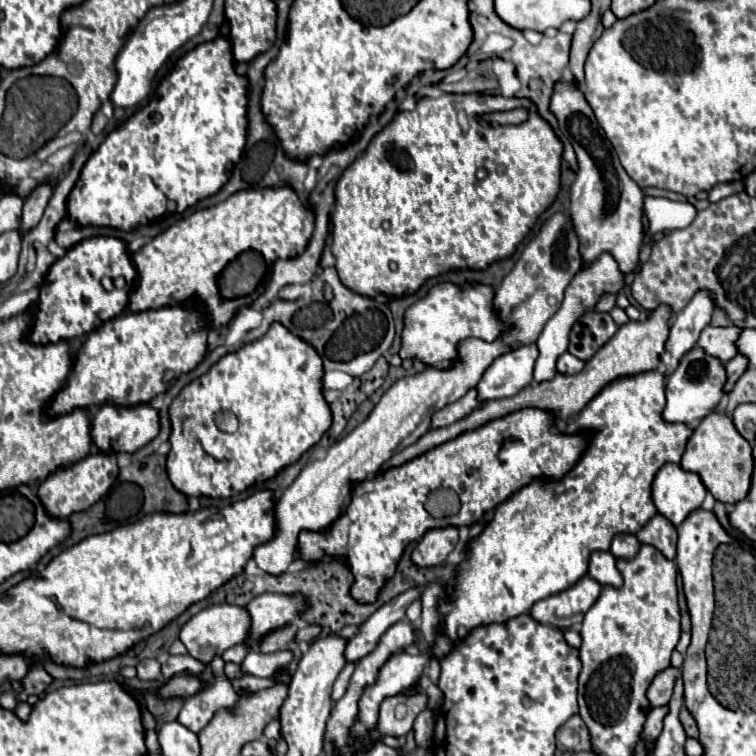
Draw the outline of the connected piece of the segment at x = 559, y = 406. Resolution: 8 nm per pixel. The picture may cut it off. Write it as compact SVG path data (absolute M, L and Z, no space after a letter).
M661 305L659 309L655 309L645 321L629 321L627 325L619 327L615 337L611 337L611 341L607 341L607 345L603 345L603 349L599 349L599 353L595 353L595 357L591 357L591 361L585 363L581 373L575 373L571 377L563 375L563 373L555 373L555 377L551 381L543 381L543 385L527 385L523 387L517 395L513 397L505 397L505 399L493 399L493 401L485 401L483 405L479 405L479 409L475 409L475 413L469 413L467 417L463 417L463 421L455 421L455 425L447 425L443 429L429 429L415 445L409 445L407 449L395 453L395 457L391 457L391 461L385 461L385 465L381 465L381 469L387 469L387 465L403 465L455 437L459 437L465 431L473 431L479 429L481 425L495 421L499 417L505 417L513 411L525 409L525 407L539 407L539 409L547 409L553 411L557 415L557 419L567 419L575 413L579 413L605 385L609 385L611 381L619 379L619 377L633 377L639 373L647 373L659 367L661 363L661 353L663 353L663 343L669 335L669 321L671 311L667 305Z

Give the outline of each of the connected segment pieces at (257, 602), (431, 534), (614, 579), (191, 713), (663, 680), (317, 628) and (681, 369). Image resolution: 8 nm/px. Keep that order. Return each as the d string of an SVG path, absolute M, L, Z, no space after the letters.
M265 593L249 601L245 609L251 617L251 633L247 635L247 641L243 643L251 647L259 643L263 635L291 623L293 617L297 617L305 609L305 599L301 595Z
M449 525L443 529L431 529L423 535L419 545L415 547L411 559L419 567L435 567L445 563L447 555L457 545L457 527Z
M609 551L591 553L587 575L593 577L595 581L599 581L599 585L611 585L615 589L619 589L619 585L623 585L623 579L615 567L615 557Z
M215 657L211 661L211 667L215 671L215 679L211 681L211 687L189 697L183 703L183 709L177 717L177 721L181 725L185 725L187 729L191 729L193 733L199 733L211 721L211 717L215 715L217 709L231 707L239 697L237 691L231 687L229 679L225 677L223 665L225 665L225 661L221 657Z
M667 667L663 669L663 673L659 673L649 691L647 691L647 699L651 703L651 707L657 707L657 705L667 705L671 695L673 695L673 687L675 687L675 681L679 677L679 669L675 667Z
M307 625L307 627L299 629L297 641L313 641L313 639L317 639L321 635L321 631L323 631L321 625Z
M699 347L691 349L679 363L677 371L667 379L665 385L665 409L663 409L663 421L667 423L685 423L691 425L693 421L703 419L707 413L711 413L723 399L723 385L725 385L725 369L719 359L705 355Z

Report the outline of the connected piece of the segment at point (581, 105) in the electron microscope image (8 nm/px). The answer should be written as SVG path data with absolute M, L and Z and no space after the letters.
M559 81L555 85L551 111L557 115L559 129L571 141L579 161L579 173L571 187L569 213L575 235L579 237L579 253L583 259L581 267L591 265L591 261L597 261L603 253L611 253L619 265L619 271L627 275L639 265L639 251L643 243L643 193L621 167L615 149L599 127L589 103L577 89L575 81Z

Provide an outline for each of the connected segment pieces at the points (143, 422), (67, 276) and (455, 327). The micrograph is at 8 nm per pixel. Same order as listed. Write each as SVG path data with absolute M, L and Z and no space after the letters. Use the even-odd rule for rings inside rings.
M105 403L99 407L93 419L95 421L91 427L91 437L99 451L103 453L121 453L121 451L135 453L137 449L141 449L159 435L159 411L151 403L139 403L133 407Z
M97 235L77 243L65 257L53 263L43 281L29 341L57 343L95 331L99 325L125 311L131 285L135 285L135 265L131 265L131 255L123 239ZM83 299L87 299L87 303Z
M441 283L435 285L425 299L413 303L405 313L405 329L403 329L403 347L399 351L401 359L421 359L425 365L433 365L439 369L451 367L457 359L457 345L467 337L479 337L483 341L495 341L499 337L503 323L495 317L491 309L491 297L495 289L489 285L467 285L463 289Z

